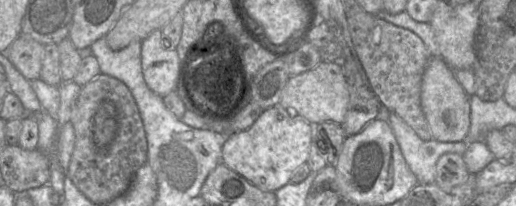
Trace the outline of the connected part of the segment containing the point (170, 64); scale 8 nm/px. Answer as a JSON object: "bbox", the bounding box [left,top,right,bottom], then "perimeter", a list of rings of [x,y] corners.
{"bbox":[141,30,182,97],"perimeter":[[[162,30],[152,31],[141,42],[141,67],[147,86],[161,97],[176,91],[180,83],[182,65],[176,49],[170,48],[170,41],[162,35]]]}

